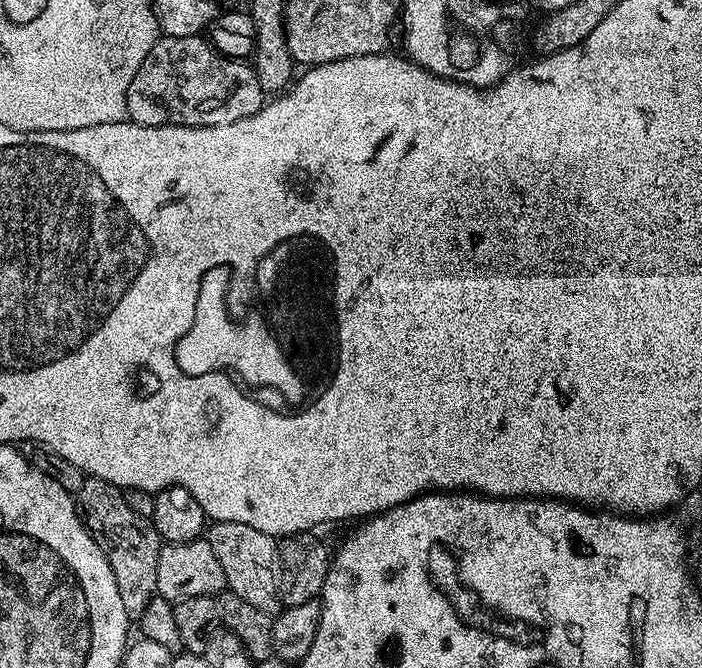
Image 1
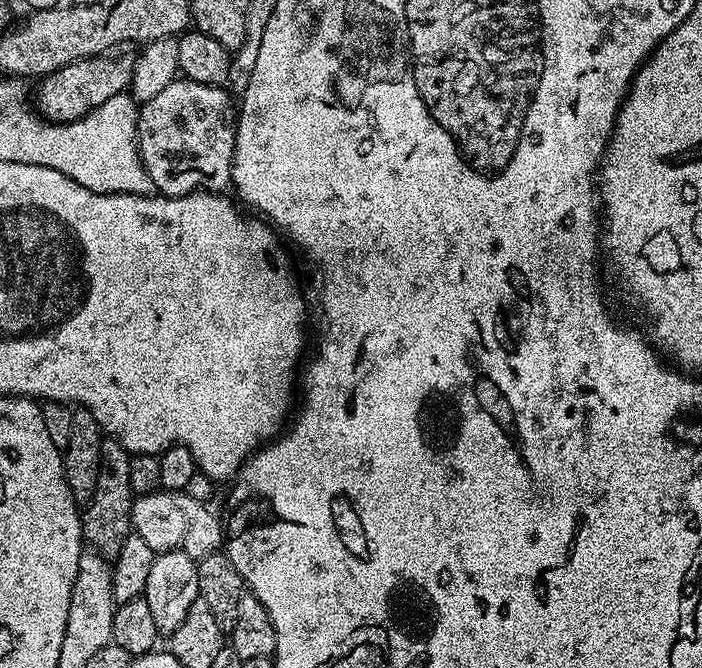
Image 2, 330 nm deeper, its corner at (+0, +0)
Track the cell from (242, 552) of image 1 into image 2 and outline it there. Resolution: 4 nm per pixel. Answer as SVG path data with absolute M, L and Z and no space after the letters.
M155 490L137 495L132 501L132 530L145 540L153 554L161 552L185 552L191 560L199 562L211 552L221 551L226 540L222 520L215 516L206 505L187 491L166 492Z

